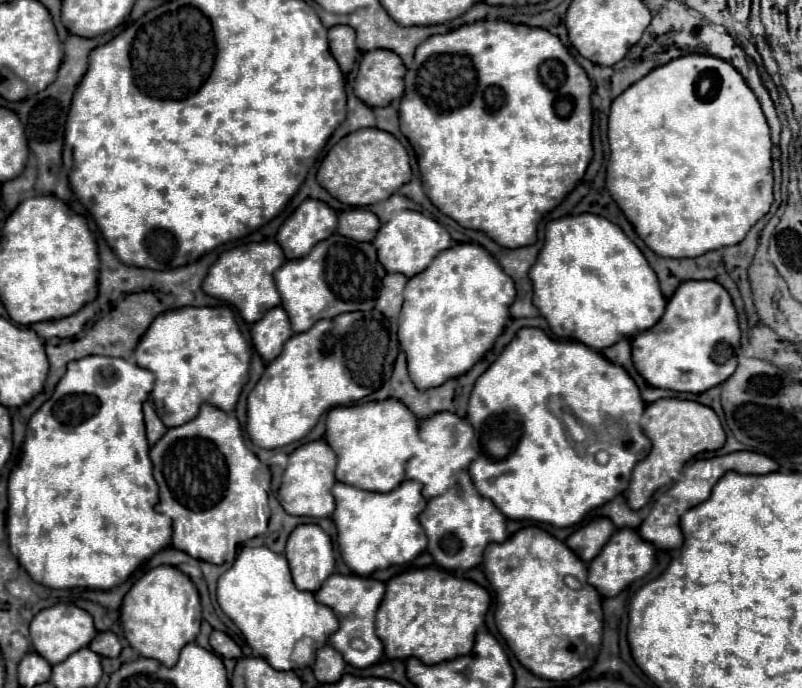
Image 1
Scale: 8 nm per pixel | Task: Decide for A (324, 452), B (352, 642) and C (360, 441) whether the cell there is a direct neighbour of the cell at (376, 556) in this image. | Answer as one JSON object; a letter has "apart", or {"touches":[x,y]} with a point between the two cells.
{"A":{"touches":[331,489]},"B":{"touches":[360,575]},"C":{"touches":[367,489]}}

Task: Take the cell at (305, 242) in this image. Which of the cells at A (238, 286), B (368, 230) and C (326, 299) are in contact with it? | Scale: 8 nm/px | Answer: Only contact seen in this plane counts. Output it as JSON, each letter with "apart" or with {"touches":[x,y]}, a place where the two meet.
{"A":{"touches":[281,248]},"B":{"touches":[337,223]},"C":{"touches":[311,249]}}

